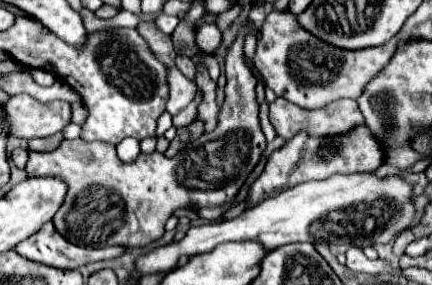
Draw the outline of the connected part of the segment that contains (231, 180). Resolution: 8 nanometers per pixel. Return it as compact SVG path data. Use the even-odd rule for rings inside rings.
M246 27L240 29L224 61L228 83L224 89L226 99L218 113L218 125L212 133L194 139L186 147L186 153L180 151L176 157L168 159L154 151L150 155L140 155L132 163L122 163L114 145L102 145L100 141L88 143L84 139L66 139L50 153L30 151L26 163L28 177L54 175L62 177L68 185L64 205L54 215L54 225L62 237L80 247L144 247L158 241L164 235L168 217L188 203L198 203L198 215L208 221L218 219L230 209L230 201L238 195L266 149L266 137L258 119L256 79L242 59L244 33Z

